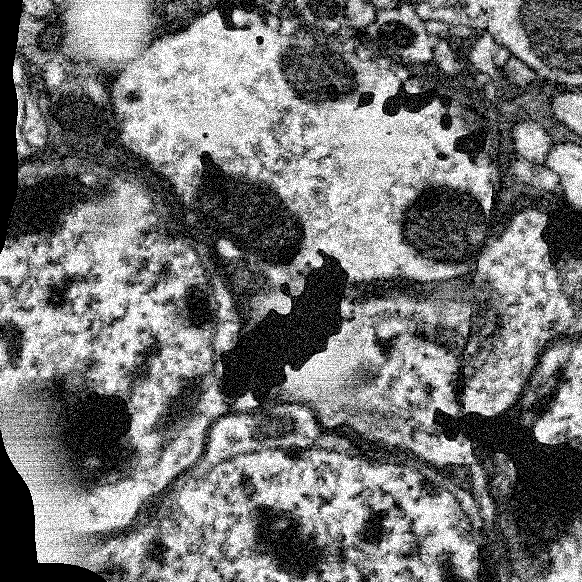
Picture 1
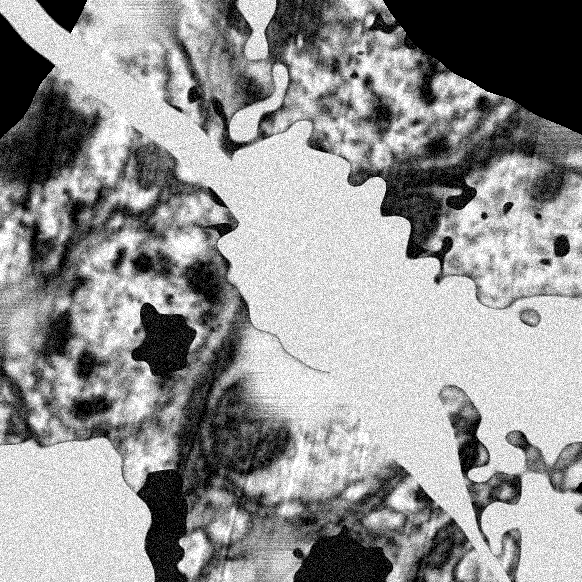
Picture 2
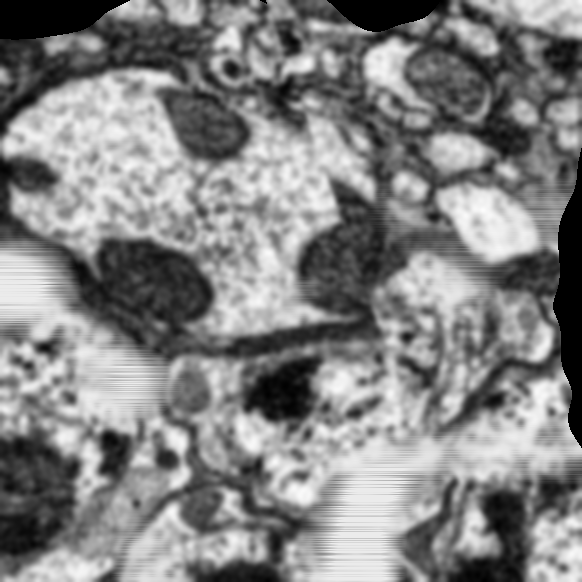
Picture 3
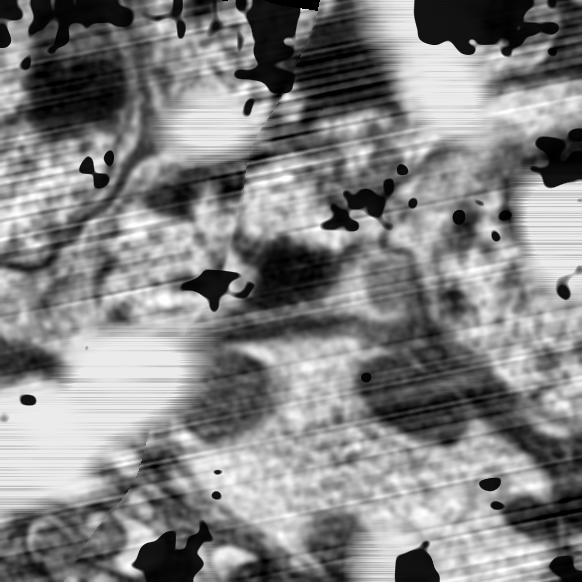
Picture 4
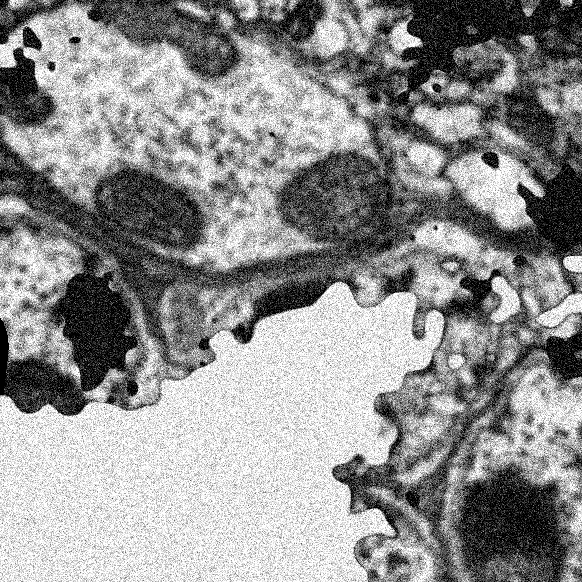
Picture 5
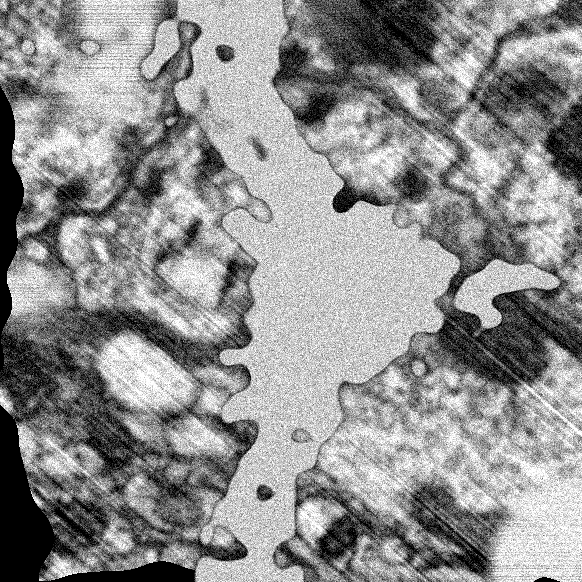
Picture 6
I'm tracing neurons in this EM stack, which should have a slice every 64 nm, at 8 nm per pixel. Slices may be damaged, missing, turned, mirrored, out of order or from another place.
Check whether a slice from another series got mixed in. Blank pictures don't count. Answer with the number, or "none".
none

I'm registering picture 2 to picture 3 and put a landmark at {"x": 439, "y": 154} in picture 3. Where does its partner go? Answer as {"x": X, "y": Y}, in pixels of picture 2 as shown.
{"x": 244, "y": 564}

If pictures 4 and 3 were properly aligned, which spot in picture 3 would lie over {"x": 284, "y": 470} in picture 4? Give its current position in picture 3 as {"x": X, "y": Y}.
{"x": 270, "y": 195}

